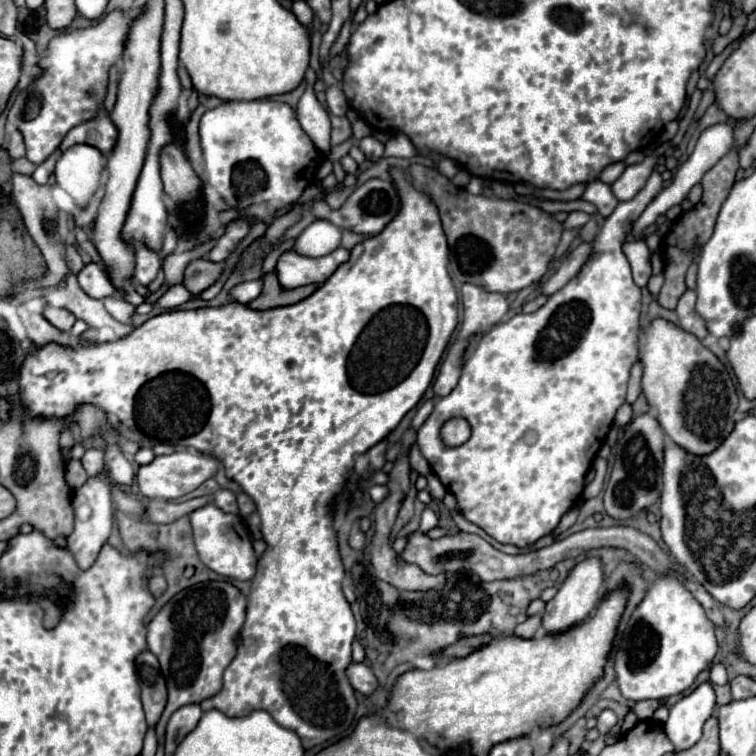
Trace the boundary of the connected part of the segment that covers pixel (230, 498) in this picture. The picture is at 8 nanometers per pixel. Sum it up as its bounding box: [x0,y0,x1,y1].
[214,489,238,513]

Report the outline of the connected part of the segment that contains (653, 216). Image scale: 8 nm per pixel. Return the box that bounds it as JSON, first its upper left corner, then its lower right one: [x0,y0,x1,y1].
[632,123,734,239]

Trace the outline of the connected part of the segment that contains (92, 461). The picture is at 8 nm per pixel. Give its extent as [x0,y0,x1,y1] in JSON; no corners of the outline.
[80,449,104,475]

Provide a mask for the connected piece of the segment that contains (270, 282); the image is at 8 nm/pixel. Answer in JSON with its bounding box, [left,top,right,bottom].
[248,273,316,309]

